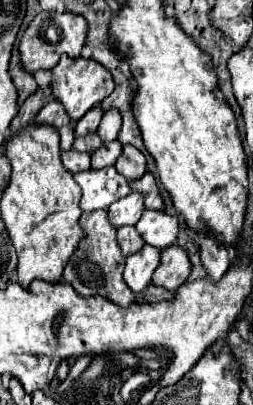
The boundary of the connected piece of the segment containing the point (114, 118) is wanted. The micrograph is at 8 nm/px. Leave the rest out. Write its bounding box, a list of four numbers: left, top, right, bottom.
[98,108,122,142]

